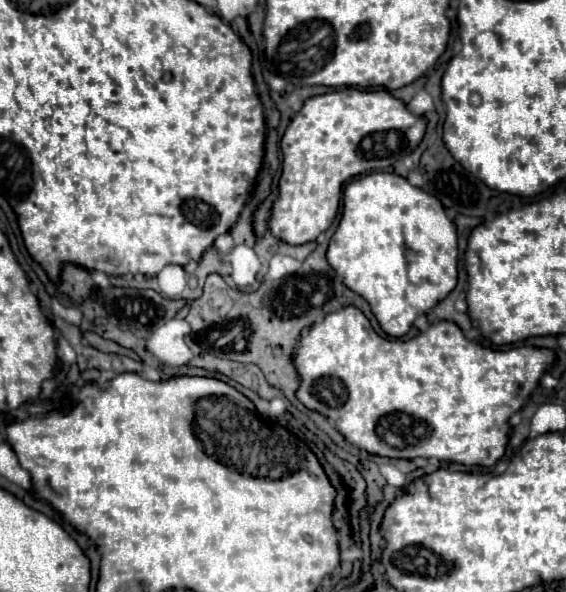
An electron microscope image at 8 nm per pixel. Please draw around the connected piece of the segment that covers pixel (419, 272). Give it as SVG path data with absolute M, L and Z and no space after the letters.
M371 172L345 188L343 216L329 242L327 260L347 288L369 302L381 328L389 336L401 338L411 330L417 316L427 314L457 286L457 228L435 196L411 186L397 174Z

